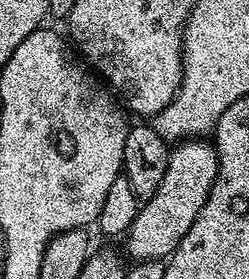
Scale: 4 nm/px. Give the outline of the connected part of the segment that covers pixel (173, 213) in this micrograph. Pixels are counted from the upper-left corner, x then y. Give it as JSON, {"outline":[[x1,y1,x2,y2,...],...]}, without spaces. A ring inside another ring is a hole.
{"outline":[[187,139,175,144,170,151,168,171,164,171,164,179,160,187,156,187,156,195,141,202,132,227,124,235,125,256,134,263,169,258,184,235,188,235,188,227,196,223,196,215,200,215,200,207,204,207,212,191,217,170,218,151,209,140]]}

